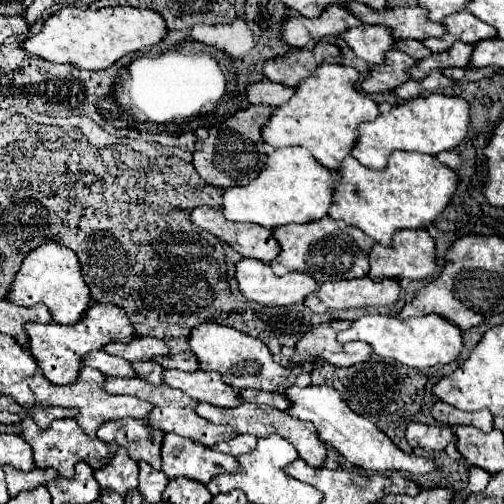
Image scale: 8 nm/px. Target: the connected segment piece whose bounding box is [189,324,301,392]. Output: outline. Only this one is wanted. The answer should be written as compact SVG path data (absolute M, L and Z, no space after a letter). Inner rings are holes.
M221 324L197 326L197 328L193 328L189 340L191 340L189 342L191 352L199 360L199 370L221 372L223 382L227 382L229 386L233 386L237 390L241 390L241 388L257 388L257 390L267 390L267 392L285 390L295 384L297 374L301 372L301 368L299 370L283 368L281 364L277 364L273 360L273 354L259 338L253 338L253 336L243 334L229 326L221 326Z

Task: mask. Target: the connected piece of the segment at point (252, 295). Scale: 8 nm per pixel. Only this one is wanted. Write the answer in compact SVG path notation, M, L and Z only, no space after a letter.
M243 258L239 264L237 264L237 272L235 272L235 278L239 282L239 290L245 298L253 300L253 302L259 302L263 304L263 310L261 312L269 312L269 307L283 307L293 306L293 304L299 304L307 298L307 294L315 292L319 288L319 284L309 276L309 274L301 274L301 272L289 272L285 276L277 276L273 274L271 266L265 264L265 262L257 262L255 258Z

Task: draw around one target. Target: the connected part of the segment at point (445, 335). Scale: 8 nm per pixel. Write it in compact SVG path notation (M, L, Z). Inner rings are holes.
M381 314L363 316L363 318L355 320L349 330L343 330L337 336L337 340L339 342L351 342L351 340L367 342L373 346L377 356L393 358L401 364L407 364L407 366L419 368L419 370L449 364L449 362L457 360L457 356L463 350L463 332L437 314L427 314L421 318L409 318L409 320L381 316Z

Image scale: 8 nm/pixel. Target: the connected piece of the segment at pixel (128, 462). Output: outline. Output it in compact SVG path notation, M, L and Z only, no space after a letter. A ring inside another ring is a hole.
M119 448L103 468L95 470L95 480L99 482L101 488L125 496L129 490L137 488L137 474L139 464L133 458L129 458L129 454L123 448Z

